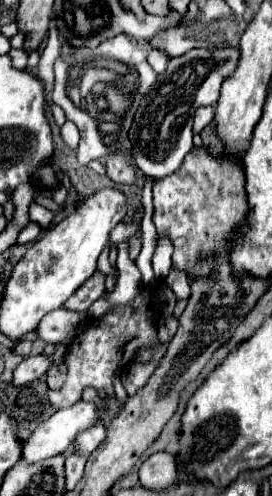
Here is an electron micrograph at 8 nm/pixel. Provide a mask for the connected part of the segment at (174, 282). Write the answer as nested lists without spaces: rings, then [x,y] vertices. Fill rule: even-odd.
[[[171,266],[169,274],[165,278],[165,284],[173,290],[177,300],[189,298],[189,278],[187,278],[187,274],[183,270],[177,270],[175,266]]]

